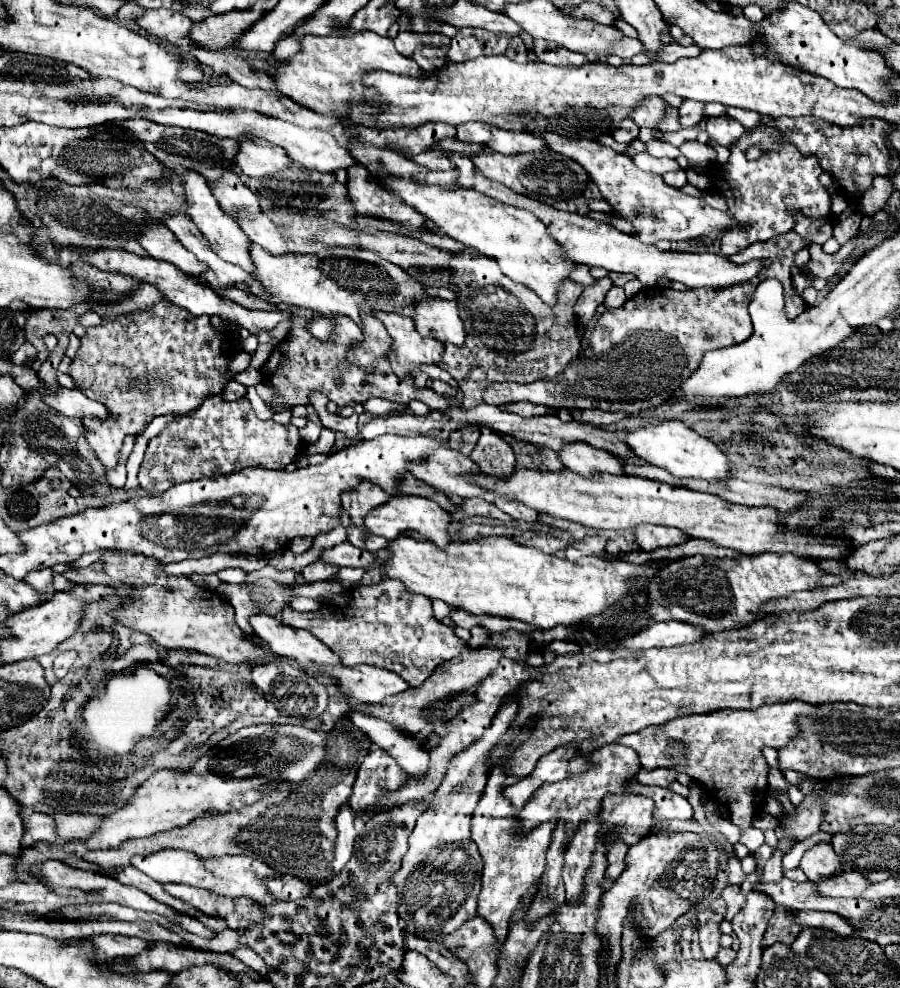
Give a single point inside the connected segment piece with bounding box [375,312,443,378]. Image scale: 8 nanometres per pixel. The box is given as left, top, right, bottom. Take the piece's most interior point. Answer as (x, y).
(409, 351)

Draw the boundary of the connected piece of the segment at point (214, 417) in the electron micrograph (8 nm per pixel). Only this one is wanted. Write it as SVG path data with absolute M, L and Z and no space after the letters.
M211 396L201 408L171 420L149 442L139 468L139 484L149 494L161 494L179 482L231 474L243 468L283 470L301 450L305 450L305 444L293 424L283 426L273 420L259 420L247 398L225 402L221 396Z

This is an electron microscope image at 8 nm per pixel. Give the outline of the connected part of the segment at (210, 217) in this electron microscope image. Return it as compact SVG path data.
M183 172L183 174L177 174L177 178L185 188L185 202L189 204L187 214L193 218L197 230L209 242L211 250L219 258L229 260L229 262L241 266L245 272L253 274L255 268L253 268L253 262L251 262L251 256L249 256L249 250L247 250L249 248L249 238L243 234L239 224L219 208L219 202L215 200L215 196L211 196L211 190L207 188L207 180L199 172Z

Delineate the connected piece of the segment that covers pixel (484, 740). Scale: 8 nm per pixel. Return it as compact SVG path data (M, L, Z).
M510 694L501 703L492 726L485 734L469 748L457 752L451 758L441 782L441 786L449 794L439 794L437 788L435 798L417 818L417 824L409 838L409 850L401 860L401 868L395 872L395 876L391 876L391 882L399 892L397 914L399 920L403 920L403 930L409 934L425 940L437 940L445 934L451 934L457 926L477 914L483 860L477 844L471 840L471 812L475 810L475 804L479 802L487 783L487 754L507 732L517 712L517 697Z

